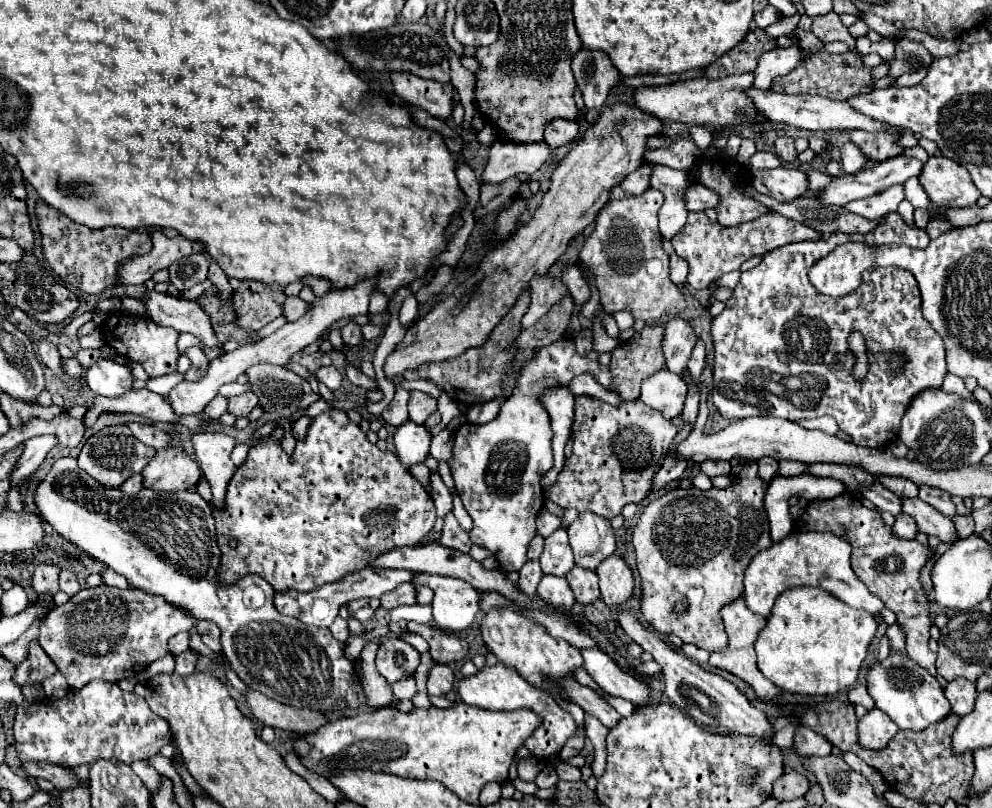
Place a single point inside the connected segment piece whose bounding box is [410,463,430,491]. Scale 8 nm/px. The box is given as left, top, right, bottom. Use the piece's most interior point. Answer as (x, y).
(420, 471)

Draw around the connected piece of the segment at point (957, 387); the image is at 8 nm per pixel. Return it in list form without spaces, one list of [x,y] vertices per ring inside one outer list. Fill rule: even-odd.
[[[946,373],[946,379],[944,379],[942,389],[946,389],[948,393],[956,393],[956,395],[960,395],[960,397],[966,397],[966,399],[970,399],[970,401],[976,401],[976,399],[972,397],[972,393],[964,387],[964,381],[962,381],[960,377],[952,375],[952,373]]]

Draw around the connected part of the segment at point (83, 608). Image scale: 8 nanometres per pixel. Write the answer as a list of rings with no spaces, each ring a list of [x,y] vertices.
[[[86,587],[78,591],[68,603],[54,607],[40,623],[40,647],[54,661],[58,671],[64,673],[72,689],[82,689],[92,679],[104,679],[116,683],[124,677],[136,677],[152,661],[160,659],[168,651],[168,639],[184,629],[192,629],[192,617],[176,605],[168,605],[164,597],[144,593],[142,589],[118,589],[118,587]]]

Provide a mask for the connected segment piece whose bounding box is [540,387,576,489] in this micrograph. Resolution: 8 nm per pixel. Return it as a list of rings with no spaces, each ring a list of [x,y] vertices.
[[[568,387],[550,389],[544,395],[544,407],[550,415],[552,431],[554,431],[554,439],[552,439],[554,465],[540,479],[542,489],[548,489],[550,485],[554,485],[558,473],[562,471],[562,465],[564,465],[564,459],[566,459],[564,457],[564,447],[566,447],[570,435],[572,435],[572,425],[574,425],[574,401],[576,401],[576,395]]]

